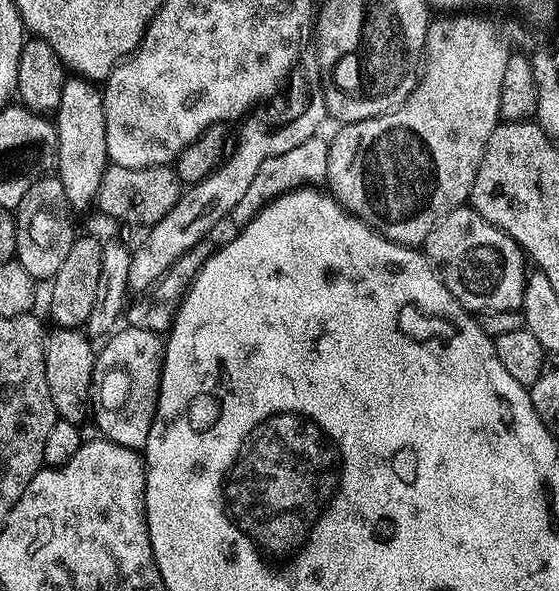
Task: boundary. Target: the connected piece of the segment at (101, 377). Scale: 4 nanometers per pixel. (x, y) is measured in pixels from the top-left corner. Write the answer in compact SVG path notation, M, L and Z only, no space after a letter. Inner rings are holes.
M130 327L120 328L102 342L93 367L89 398L89 413L92 418L95 416L100 438L136 451L146 450L157 411L164 348L160 334Z

